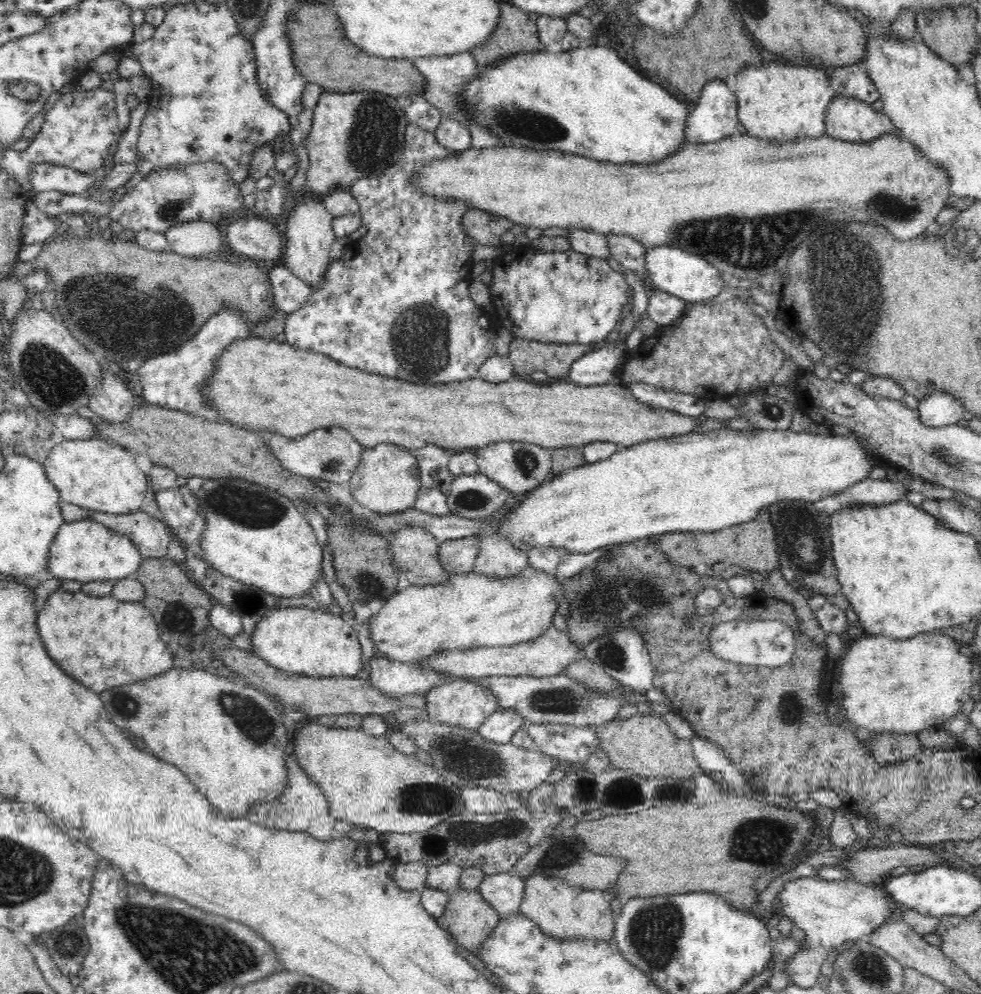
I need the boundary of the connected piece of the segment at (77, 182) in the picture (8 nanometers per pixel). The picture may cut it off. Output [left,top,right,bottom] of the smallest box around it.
[29,163,108,196]

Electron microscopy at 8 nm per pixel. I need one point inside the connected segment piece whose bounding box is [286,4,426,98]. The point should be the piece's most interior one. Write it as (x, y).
(323, 54)

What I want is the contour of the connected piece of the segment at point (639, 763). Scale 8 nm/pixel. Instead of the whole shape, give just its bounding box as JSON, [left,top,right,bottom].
[595,714,701,779]

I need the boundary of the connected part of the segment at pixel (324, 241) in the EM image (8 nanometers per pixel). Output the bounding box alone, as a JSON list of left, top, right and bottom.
[280,198,337,291]

